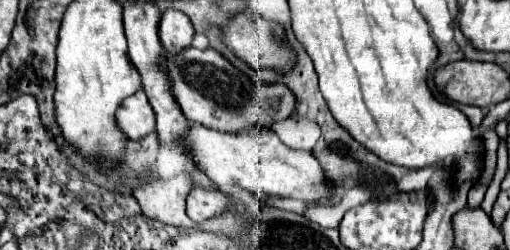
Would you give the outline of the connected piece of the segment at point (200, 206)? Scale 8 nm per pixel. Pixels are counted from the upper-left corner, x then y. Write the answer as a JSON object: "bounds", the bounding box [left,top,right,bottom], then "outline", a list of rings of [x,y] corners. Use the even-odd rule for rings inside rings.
{"bounds":[188,184,230,222],"outline":[[[198,184],[188,196],[188,216],[194,222],[202,222],[206,218],[214,218],[220,212],[224,212],[228,208],[228,204],[230,204],[230,200],[224,194]]]}

